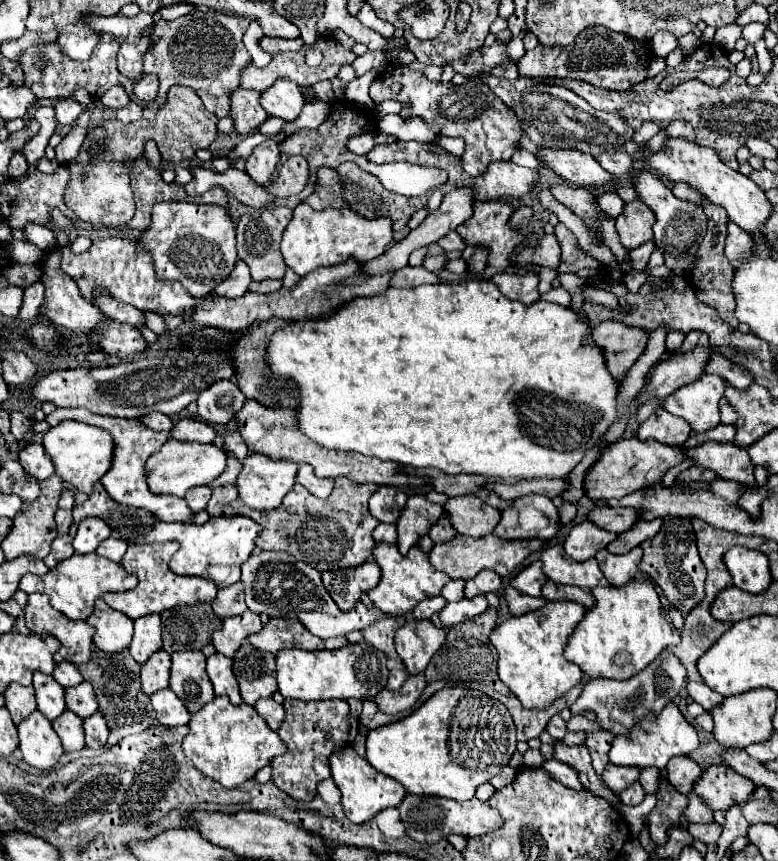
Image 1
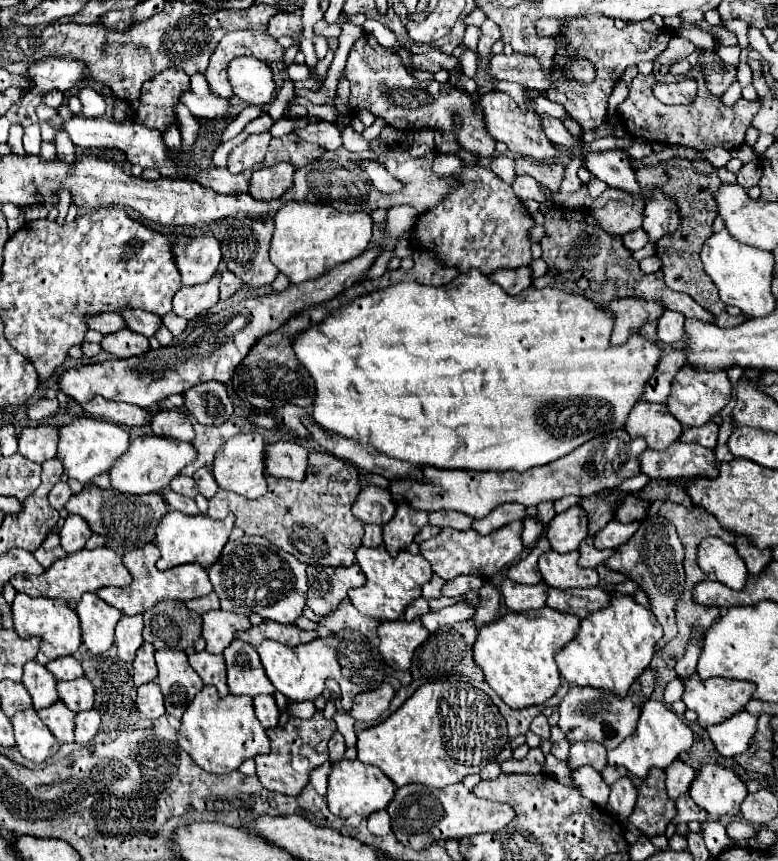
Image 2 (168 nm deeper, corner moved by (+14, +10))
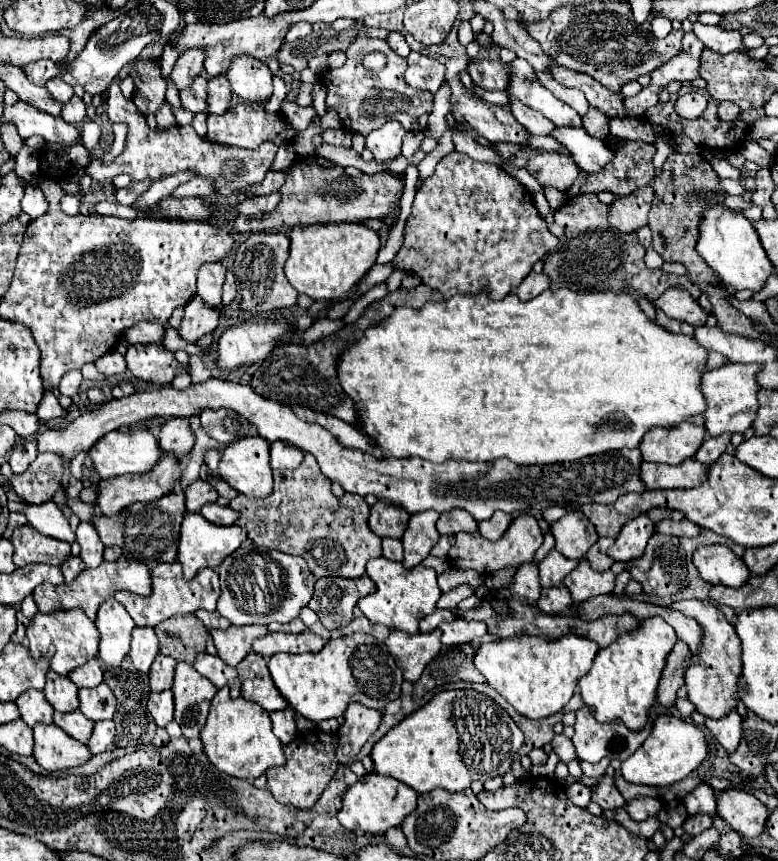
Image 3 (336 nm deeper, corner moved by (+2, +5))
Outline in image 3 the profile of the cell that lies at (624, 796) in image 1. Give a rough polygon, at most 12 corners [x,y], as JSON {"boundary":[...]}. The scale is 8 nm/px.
{"boundary":[[638,797],[626,805],[632,821],[644,821],[660,811],[662,803]]}

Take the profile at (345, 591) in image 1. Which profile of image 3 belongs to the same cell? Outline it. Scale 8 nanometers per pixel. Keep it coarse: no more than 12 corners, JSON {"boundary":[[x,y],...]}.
{"boundary":[[318,579],[308,607],[332,631],[354,619],[374,581]]}

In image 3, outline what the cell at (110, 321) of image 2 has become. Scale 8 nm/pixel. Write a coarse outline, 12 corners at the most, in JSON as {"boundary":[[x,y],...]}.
{"boundary":[[136,323],[126,331],[128,343],[162,345],[164,325]]}

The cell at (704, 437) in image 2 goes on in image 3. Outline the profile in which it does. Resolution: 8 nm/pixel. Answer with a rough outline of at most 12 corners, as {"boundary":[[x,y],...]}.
{"boundary":[[730,433],[708,437],[696,453],[704,465],[712,465],[728,447]]}

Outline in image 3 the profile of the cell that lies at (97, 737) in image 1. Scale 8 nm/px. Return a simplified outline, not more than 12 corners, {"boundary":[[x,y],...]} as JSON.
{"boundary":[[98,721],[88,749],[98,755],[114,741],[114,721]]}

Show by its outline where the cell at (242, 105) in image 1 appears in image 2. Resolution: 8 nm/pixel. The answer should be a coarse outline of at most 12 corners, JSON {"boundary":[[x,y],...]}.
{"boundary":[[204,74],[190,78],[182,104],[206,120],[224,120],[232,98],[210,90]]}

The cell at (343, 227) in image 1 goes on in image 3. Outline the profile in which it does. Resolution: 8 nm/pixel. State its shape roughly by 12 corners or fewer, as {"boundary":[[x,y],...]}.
{"boundary":[[362,223],[296,227],[284,265],[312,301],[346,297],[374,265]]}

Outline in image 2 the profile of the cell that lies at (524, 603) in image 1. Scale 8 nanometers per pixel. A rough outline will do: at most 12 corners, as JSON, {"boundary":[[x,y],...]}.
{"boundary":[[506,578],[500,584],[512,612],[542,608],[546,582],[528,586]]}

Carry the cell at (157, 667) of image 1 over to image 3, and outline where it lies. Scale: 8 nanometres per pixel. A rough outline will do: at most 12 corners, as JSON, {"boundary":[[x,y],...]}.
{"boundary":[[156,655],[152,691],[172,689],[176,659]]}

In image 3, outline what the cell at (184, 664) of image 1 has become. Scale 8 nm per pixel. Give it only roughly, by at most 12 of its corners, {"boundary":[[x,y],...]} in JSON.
{"boundary":[[188,663],[174,679],[176,717],[200,737],[216,687]]}

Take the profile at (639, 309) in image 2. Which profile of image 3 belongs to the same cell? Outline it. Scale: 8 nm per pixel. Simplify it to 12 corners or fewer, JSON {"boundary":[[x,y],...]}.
{"boundary":[[666,289],[654,305],[690,325],[710,315],[688,291]]}

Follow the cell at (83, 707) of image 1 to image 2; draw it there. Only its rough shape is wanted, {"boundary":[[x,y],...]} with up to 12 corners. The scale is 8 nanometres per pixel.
{"boundary":[[84,676],[58,682],[60,700],[72,712],[90,710],[94,688]]}

